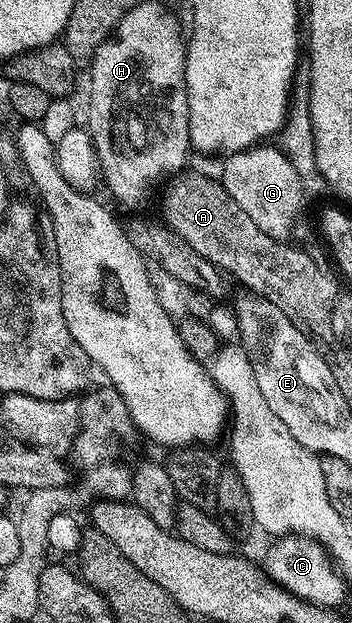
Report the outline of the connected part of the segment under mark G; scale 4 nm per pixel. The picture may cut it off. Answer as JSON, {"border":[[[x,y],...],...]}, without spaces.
{"border":[[[257,144],[227,155],[223,162],[222,181],[226,192],[238,200],[238,208],[242,208],[242,212],[246,212],[246,216],[250,216],[250,220],[254,220],[254,224],[271,238],[287,239],[300,214],[304,190],[300,187],[302,177],[286,155],[275,145]]]}

